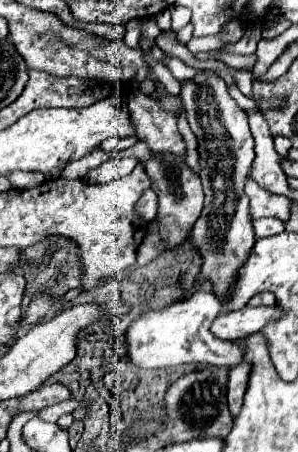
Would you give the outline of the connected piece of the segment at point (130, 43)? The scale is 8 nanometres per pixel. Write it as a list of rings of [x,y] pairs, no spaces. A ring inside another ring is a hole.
[[[133,19],[131,23],[127,23],[125,25],[127,27],[127,37],[125,37],[125,45],[127,47],[139,47],[139,39],[141,39],[141,31],[139,31],[139,27],[141,27],[141,21],[139,19]]]

